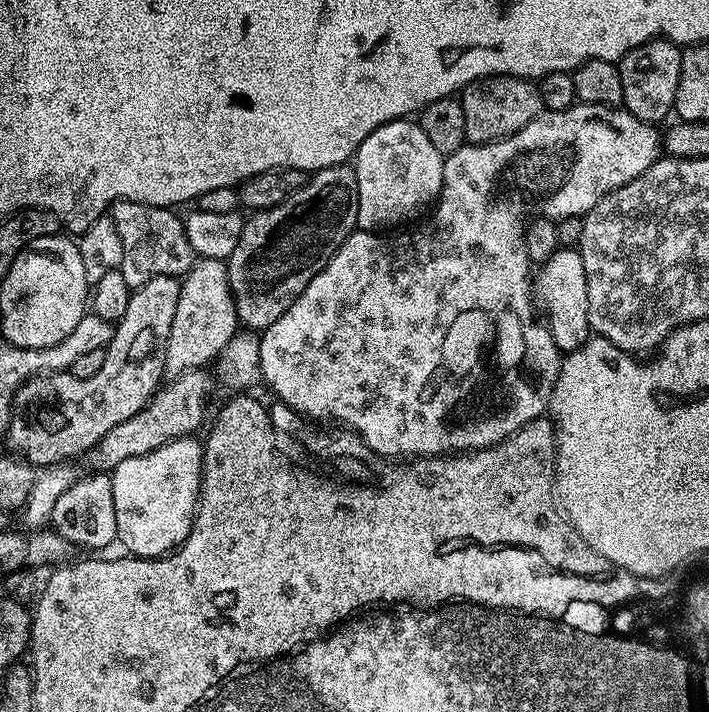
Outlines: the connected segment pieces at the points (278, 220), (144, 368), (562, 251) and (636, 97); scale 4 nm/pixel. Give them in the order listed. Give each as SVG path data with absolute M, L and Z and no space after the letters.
M351 163L335 164L323 168L321 172L313 172L308 180L294 194L290 194L278 206L267 208L261 212L252 212L244 221L242 238L238 238L238 246L234 246L234 254L226 261L228 266L228 285L236 303L236 319L248 330L269 328L310 286L314 274L324 268L324 264L346 242L350 233L357 231L358 222L358 178L355 167Z
M175 276L150 278L150 282L135 289L130 298L130 306L126 306L126 314L115 325L116 333L106 349L106 362L102 362L102 370L98 370L94 378L78 378L71 370L50 372L32 377L17 390L14 408L18 418L13 419L6 436L7 439L12 439L13 446L17 448L15 451L23 459L33 466L47 466L76 458L72 456L83 457L105 434L114 430L118 422L134 418L134 414L147 406L166 374L164 347L166 338L170 338L170 322L174 322L179 293L180 280Z
M575 247L557 248L554 255L535 273L534 300L561 353L570 353L589 340L590 302L586 302L586 266L582 266L582 254Z
M659 38L639 44L627 52L618 61L624 95L623 107L627 112L653 126L659 125L659 120L666 119L668 115L671 117L676 107L683 57L681 45Z

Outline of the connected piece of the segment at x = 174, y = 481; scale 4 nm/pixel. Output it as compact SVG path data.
M195 435L183 436L171 440L166 446L154 450L150 454L142 454L138 458L126 458L126 462L118 462L118 466L111 472L112 489L114 490L114 518L116 519L116 540L125 548L125 553L136 558L159 558L167 556L169 552L179 548L183 540L190 534L192 519L196 516L196 504L200 500L200 483L204 473L204 445Z

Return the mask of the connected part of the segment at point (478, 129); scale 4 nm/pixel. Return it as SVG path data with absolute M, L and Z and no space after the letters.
M483 76L467 84L458 99L462 114L466 114L466 141L470 144L489 144L491 140L506 138L544 111L539 87L519 76Z

